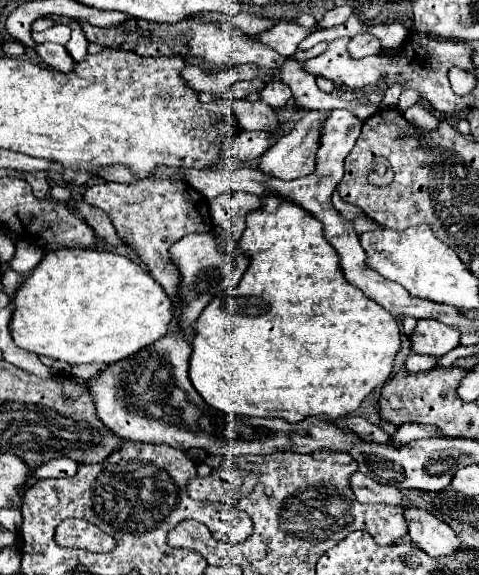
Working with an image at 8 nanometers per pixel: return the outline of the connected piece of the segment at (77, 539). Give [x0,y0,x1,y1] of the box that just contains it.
[55,519,115,551]

